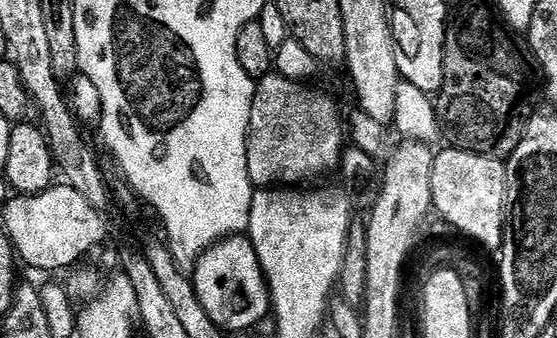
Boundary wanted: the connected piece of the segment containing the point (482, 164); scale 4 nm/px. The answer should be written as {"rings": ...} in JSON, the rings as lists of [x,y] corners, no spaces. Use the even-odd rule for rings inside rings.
{"rings":[[[447,146],[444,152],[436,151],[431,202],[434,211],[443,215],[445,223],[476,240],[481,247],[502,249],[507,211],[507,165],[504,161],[454,146]]]}

